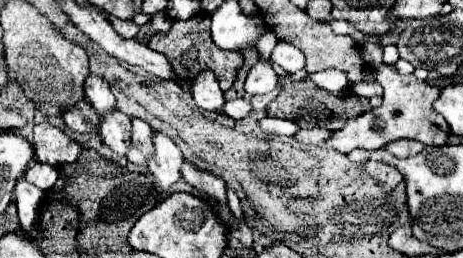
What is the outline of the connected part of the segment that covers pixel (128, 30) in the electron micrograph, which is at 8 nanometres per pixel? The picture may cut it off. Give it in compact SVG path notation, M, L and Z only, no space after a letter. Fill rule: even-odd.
M116 16L108 18L110 24L114 26L114 30L122 36L122 38L134 38L138 34L138 26L132 22L132 20L120 20Z

